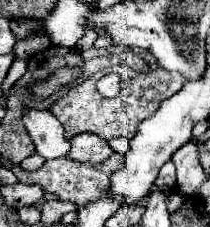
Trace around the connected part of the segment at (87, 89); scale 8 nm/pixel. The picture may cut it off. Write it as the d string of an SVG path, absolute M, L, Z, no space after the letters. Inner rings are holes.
M149 52L138 53L138 55L147 62L147 67L149 67L145 73L137 73L135 69L131 69L127 65L109 65L109 67L93 73L91 77L83 79L81 83L75 83L73 87L69 87L67 93L49 107L49 111L61 121L67 139L71 139L73 135L79 135L79 133L95 133L95 135L101 135L101 139L113 139L119 135L133 139L137 125L143 119L147 119L149 115L153 115L153 111L157 111L157 107L163 99L171 97L175 91L179 91L185 85L185 79L179 73L165 75L165 71L159 69L159 64ZM107 73L117 73L123 79L121 91L113 99L101 97L95 89L95 83Z

